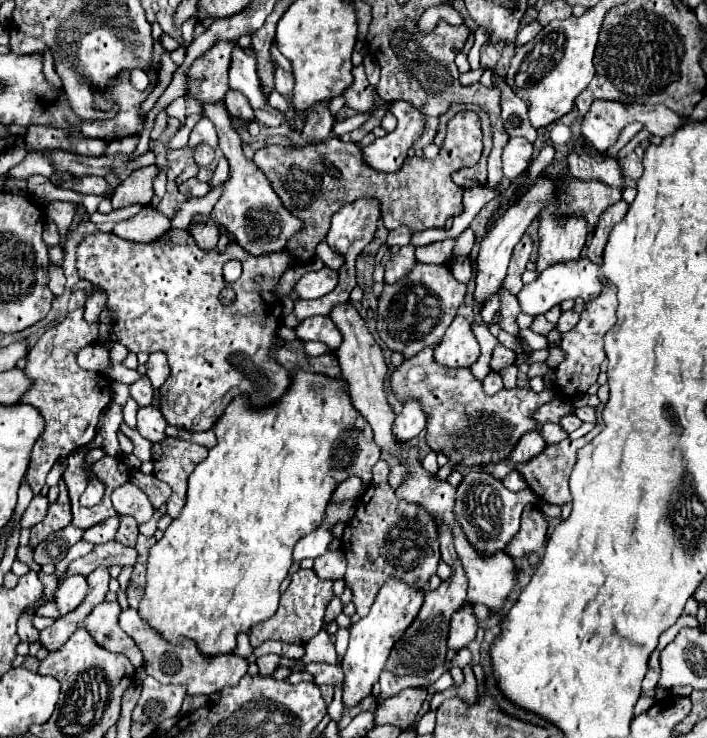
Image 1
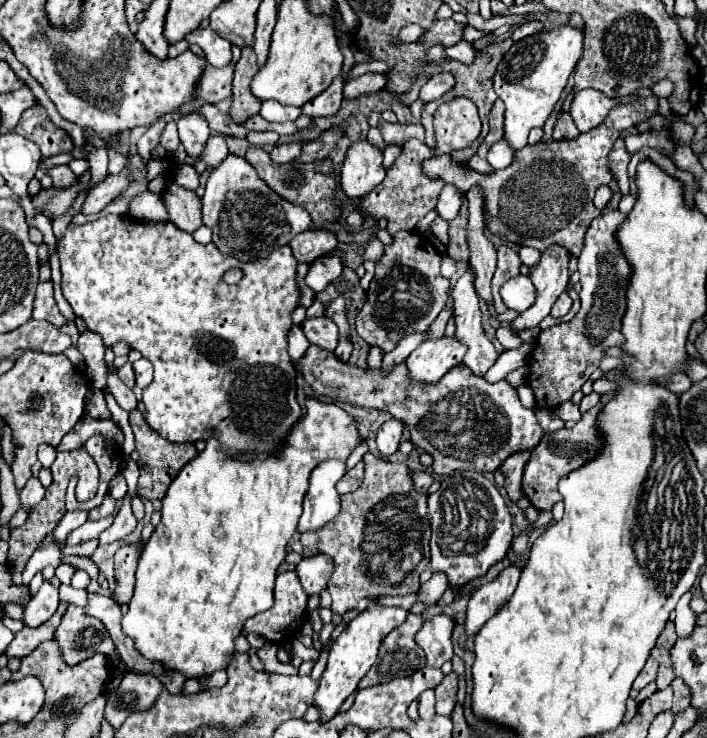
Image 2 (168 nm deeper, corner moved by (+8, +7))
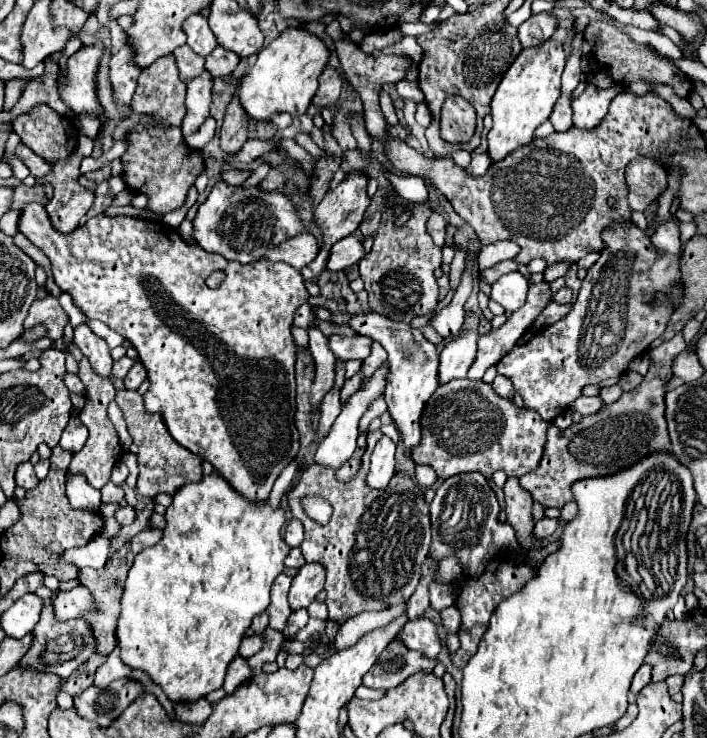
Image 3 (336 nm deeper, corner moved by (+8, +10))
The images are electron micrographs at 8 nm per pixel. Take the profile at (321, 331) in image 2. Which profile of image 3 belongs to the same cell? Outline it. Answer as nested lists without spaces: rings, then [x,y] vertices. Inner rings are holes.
[[[331,334],[329,336],[329,348],[335,354],[335,358],[343,358],[343,360],[351,360],[351,358],[359,358],[365,360],[371,352],[371,342],[367,336],[357,336],[357,338],[345,338],[345,336],[337,336]]]

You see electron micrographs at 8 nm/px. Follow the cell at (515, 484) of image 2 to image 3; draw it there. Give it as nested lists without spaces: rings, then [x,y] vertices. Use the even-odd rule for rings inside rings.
[[[507,478],[505,482],[505,512],[507,522],[517,530],[517,538],[521,538],[521,548],[529,550],[533,546],[539,548],[539,542],[531,536],[533,518],[531,518],[531,504],[533,498],[527,490],[519,486],[519,478]]]

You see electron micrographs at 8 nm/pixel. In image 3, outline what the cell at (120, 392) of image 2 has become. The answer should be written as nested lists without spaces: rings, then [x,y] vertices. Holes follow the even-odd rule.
[[[79,324],[75,326],[75,336],[73,342],[77,344],[77,348],[89,358],[91,368],[101,376],[111,380],[111,370],[113,370],[113,358],[111,358],[111,350],[105,344],[105,340],[97,338],[91,328],[87,324]]]

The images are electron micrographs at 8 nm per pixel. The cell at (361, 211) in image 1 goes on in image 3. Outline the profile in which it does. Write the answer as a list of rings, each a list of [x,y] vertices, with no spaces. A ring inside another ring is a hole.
[[[297,234],[293,238],[281,242],[277,248],[269,250],[269,254],[265,258],[273,260],[273,262],[283,260],[299,270],[305,264],[309,264],[317,254],[319,254],[317,238],[313,234]]]

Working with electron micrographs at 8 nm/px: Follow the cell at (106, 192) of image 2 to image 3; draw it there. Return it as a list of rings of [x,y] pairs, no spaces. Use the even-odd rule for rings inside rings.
[[[81,134],[78,136],[78,140],[77,146],[69,158],[61,160],[61,162],[55,162],[55,164],[53,164],[53,172],[49,172],[45,178],[37,178],[37,184],[49,182],[49,184],[53,184],[53,188],[55,188],[55,194],[53,194],[53,198],[51,198],[49,204],[47,204],[47,212],[49,212],[49,216],[53,218],[55,226],[57,226],[61,232],[71,232],[71,230],[75,230],[75,226],[79,224],[81,216],[87,214],[87,210],[93,206],[93,200],[95,200],[95,192],[79,184],[79,176],[81,176],[79,170],[80,163],[83,158],[91,156],[93,141]]]

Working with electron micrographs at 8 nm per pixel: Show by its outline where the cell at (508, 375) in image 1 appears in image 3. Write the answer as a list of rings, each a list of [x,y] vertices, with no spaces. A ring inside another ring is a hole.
[[[465,312],[465,322],[461,332],[445,344],[441,350],[441,384],[453,378],[467,378],[469,368],[477,358],[477,340],[479,340],[479,324],[481,318],[475,312]]]

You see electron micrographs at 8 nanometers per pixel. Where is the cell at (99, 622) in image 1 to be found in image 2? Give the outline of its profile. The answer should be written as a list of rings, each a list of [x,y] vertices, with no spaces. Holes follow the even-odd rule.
[[[75,605],[67,607],[53,639],[61,645],[61,657],[65,665],[77,665],[95,653],[107,655],[117,651],[101,621],[85,615],[85,611]]]

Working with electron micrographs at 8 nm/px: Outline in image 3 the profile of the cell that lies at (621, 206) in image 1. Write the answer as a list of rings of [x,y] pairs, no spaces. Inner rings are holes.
[[[611,222],[603,234],[605,248],[601,250],[599,260],[587,270],[579,296],[573,304],[573,310],[561,318],[559,322],[551,324],[549,328],[535,334],[523,346],[515,346],[501,362],[497,364],[499,374],[505,374],[513,380],[515,390],[523,396],[527,408],[533,408],[541,414],[543,420],[553,422],[559,414],[563,414],[573,402],[573,398],[581,396],[581,388],[587,384],[597,384],[607,378],[621,376],[629,362],[643,354],[647,346],[665,332],[669,316],[673,314],[671,306],[651,306],[651,298],[655,292],[667,292],[671,284],[675,284],[681,276],[679,272],[679,258],[677,256],[659,256],[651,246],[647,234],[635,222]]]

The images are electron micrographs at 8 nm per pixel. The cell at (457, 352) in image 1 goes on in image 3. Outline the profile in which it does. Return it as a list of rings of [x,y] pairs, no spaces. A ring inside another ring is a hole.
[[[375,312],[353,316],[349,326],[353,330],[357,330],[359,334],[365,334],[365,336],[381,342],[389,354],[387,360],[391,366],[391,374],[389,374],[389,382],[387,382],[387,390],[385,390],[385,402],[387,402],[393,422],[397,424],[397,428],[403,436],[405,452],[409,454],[411,448],[421,440],[419,418],[421,418],[423,406],[439,386],[439,352],[425,338],[421,342],[417,342],[417,330],[411,328],[409,324],[393,326],[393,322],[389,322],[389,318],[381,318]]]

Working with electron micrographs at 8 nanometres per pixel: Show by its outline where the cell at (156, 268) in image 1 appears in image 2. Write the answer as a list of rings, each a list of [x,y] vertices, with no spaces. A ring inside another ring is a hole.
[[[107,215],[101,217],[93,223],[85,225],[75,225],[69,223],[65,229],[63,237],[57,241],[57,253],[59,253],[59,263],[61,263],[61,291],[67,303],[71,305],[75,317],[81,317],[83,323],[87,325],[89,331],[97,333],[103,337],[103,343],[107,347],[125,341],[131,349],[137,349],[145,359],[149,359],[155,367],[155,377],[149,387],[143,389],[143,405],[145,405],[145,421],[147,425],[157,431],[161,437],[173,441],[173,443],[197,443],[197,441],[207,441],[209,437],[221,441],[221,449],[225,455],[233,459],[265,459],[277,453],[277,449],[285,443],[285,437],[289,435],[289,429],[293,429],[295,421],[301,417],[301,407],[295,399],[295,377],[297,369],[293,367],[293,361],[287,353],[287,333],[293,327],[291,323],[291,313],[299,305],[299,285],[295,281],[297,273],[297,261],[291,253],[291,249],[285,245],[277,251],[273,251],[267,259],[257,259],[249,263],[241,263],[235,257],[223,255],[215,245],[207,243],[201,245],[193,241],[193,237],[181,229],[177,229],[173,223],[153,223],[153,221],[139,221],[139,219],[129,219],[121,215]],[[239,267],[243,271],[243,277],[237,285],[227,285],[221,281],[223,273]]]

